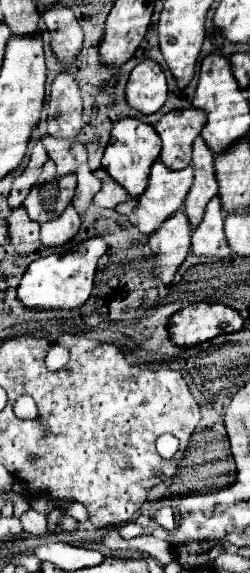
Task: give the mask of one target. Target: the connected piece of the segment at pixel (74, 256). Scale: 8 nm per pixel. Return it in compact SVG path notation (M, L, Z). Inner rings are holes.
M95 237L85 241L75 251L69 251L65 255L49 255L33 261L19 287L17 287L17 297L27 309L77 309L81 307L91 291L93 291L93 277L95 277L95 267L99 257L107 251L107 245L103 237Z

